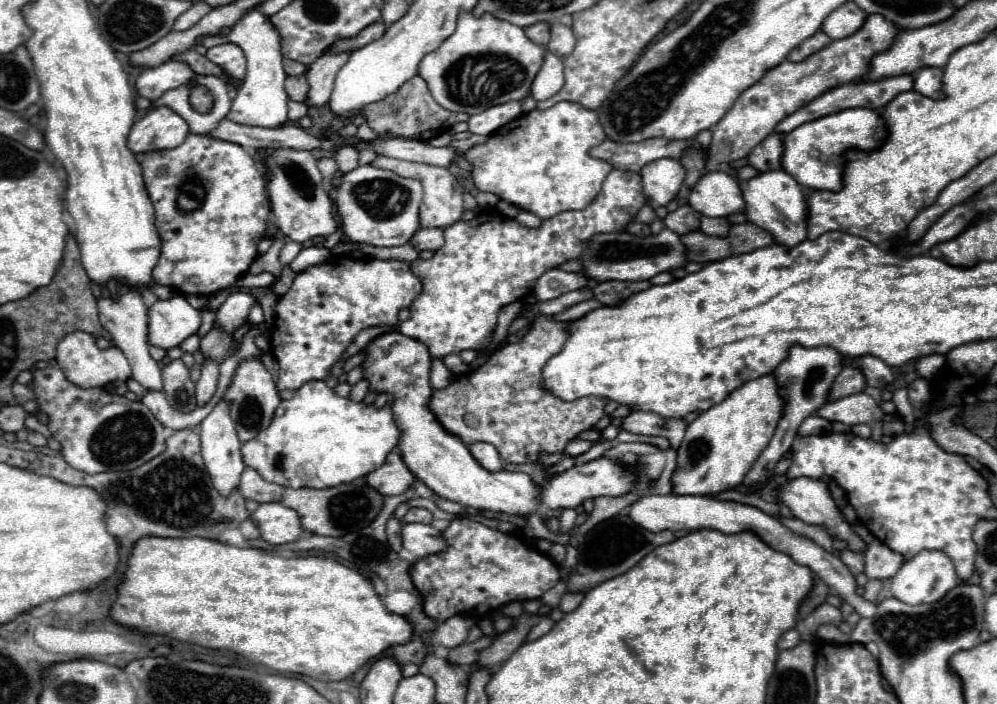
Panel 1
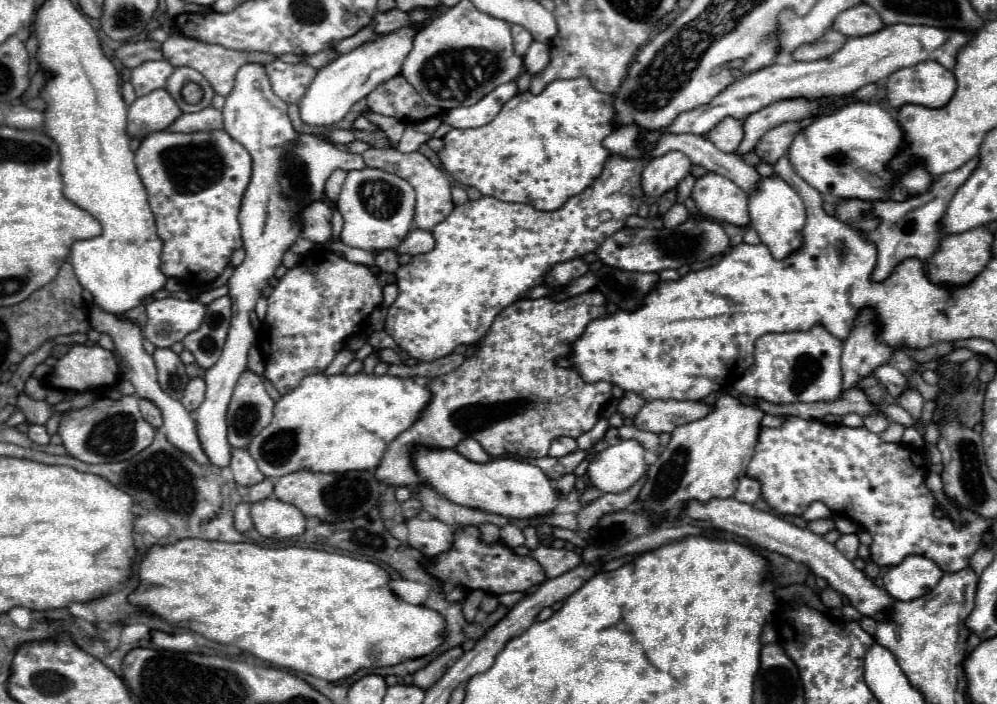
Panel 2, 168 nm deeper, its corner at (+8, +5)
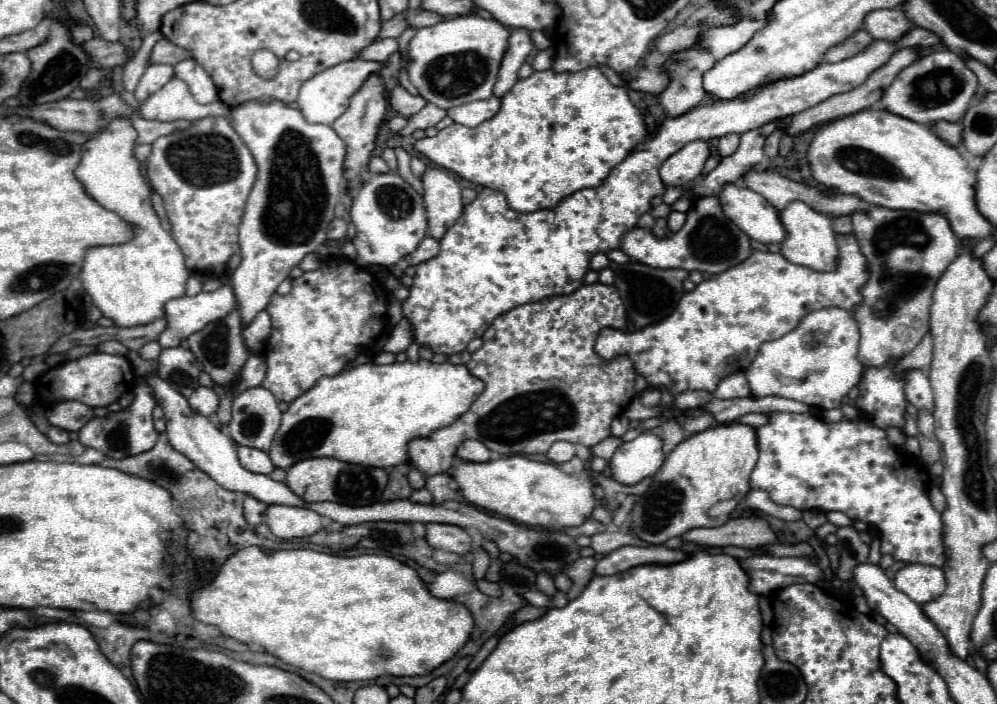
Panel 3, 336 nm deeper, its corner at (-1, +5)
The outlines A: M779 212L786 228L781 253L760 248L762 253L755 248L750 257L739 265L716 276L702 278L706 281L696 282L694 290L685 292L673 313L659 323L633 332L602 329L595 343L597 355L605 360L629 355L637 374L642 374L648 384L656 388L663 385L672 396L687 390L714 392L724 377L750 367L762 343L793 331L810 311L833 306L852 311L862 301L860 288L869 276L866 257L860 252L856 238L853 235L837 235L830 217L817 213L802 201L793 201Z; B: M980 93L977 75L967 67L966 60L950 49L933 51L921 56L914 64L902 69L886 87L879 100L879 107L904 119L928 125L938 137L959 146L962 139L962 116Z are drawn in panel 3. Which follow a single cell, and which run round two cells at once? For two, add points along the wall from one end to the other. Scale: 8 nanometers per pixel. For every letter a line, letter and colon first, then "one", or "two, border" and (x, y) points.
A: two, border (837, 235), (838, 262), (837, 267), (830, 271), (814, 270), (796, 264), (780, 253)
B: two, border (958, 122), (939, 120), (930, 127)

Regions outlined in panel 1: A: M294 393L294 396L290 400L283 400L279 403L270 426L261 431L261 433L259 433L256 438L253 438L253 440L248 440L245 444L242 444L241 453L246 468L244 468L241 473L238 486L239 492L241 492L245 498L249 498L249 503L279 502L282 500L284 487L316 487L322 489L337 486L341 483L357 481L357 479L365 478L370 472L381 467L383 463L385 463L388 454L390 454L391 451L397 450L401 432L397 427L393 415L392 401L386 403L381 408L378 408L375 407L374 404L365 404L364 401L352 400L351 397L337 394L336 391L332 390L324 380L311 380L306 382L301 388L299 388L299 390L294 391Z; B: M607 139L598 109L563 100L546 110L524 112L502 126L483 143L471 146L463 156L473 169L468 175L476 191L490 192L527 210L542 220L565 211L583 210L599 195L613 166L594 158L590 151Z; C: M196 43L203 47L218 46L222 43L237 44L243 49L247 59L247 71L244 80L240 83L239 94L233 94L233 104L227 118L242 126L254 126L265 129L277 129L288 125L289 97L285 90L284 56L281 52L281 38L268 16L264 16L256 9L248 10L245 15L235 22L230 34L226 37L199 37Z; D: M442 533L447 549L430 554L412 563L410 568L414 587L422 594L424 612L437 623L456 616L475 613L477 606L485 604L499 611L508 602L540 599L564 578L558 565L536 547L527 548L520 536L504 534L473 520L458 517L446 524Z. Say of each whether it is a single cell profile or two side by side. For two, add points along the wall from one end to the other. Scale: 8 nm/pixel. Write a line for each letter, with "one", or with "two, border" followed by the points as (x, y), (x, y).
A: two, border (246, 467), (252, 467), (264, 479), (278, 483), (283, 487)
B: one
C: one
D: one

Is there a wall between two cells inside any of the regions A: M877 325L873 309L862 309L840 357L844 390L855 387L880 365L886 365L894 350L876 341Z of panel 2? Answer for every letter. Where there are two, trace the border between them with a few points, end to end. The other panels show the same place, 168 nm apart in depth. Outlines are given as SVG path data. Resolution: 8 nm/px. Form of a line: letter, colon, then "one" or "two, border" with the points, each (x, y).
A: one

